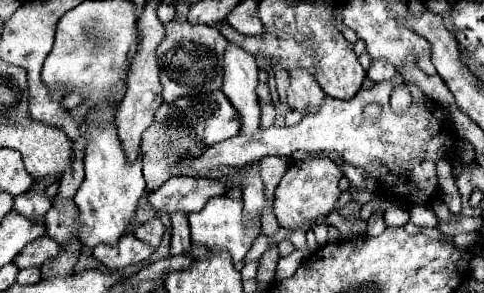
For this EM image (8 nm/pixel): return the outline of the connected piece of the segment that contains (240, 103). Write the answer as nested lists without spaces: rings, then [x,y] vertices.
[[[230,44],[224,54],[224,84],[222,92],[242,118],[242,134],[254,134],[260,128],[260,102],[256,96],[258,66],[254,56],[236,44]]]

